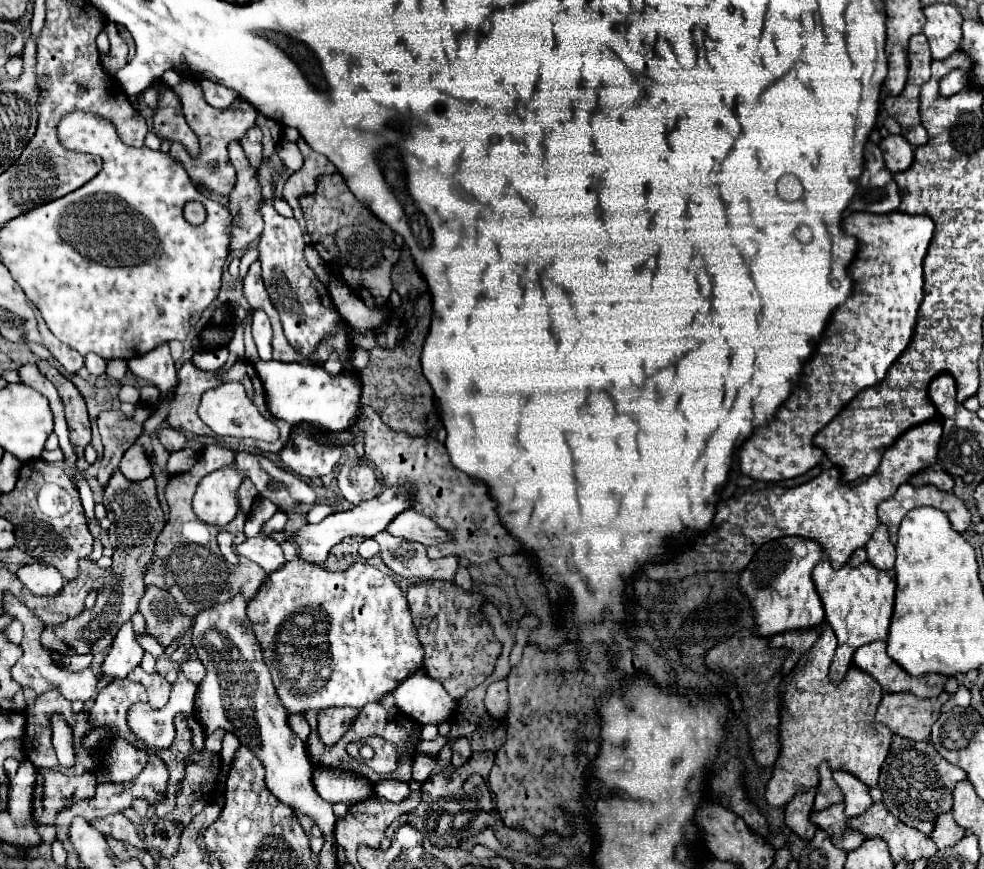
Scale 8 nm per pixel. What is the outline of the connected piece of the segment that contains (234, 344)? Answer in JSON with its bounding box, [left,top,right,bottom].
[228,322,244,362]

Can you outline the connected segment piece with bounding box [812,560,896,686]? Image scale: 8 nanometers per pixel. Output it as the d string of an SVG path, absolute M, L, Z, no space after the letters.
M822 560L812 570L812 580L822 600L826 622L830 624L830 628L834 630L838 638L838 648L830 664L830 680L832 684L838 686L844 674L848 672L848 668L852 666L852 656L860 646L876 642L876 640L886 640L890 618L892 618L896 580L894 580L894 572L878 570L868 562L856 568L846 564L840 570L834 570L828 560Z

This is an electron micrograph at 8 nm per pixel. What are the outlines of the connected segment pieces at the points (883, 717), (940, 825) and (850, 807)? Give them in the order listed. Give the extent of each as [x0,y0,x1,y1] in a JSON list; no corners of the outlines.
[[876,692,950,742],[930,812,966,850],[832,770,872,818]]

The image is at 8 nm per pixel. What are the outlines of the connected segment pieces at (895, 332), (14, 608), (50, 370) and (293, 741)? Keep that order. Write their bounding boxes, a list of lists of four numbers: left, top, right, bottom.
[[738,212,934,482],[2,592,96,702],[38,362,90,472],[192,596,336,836]]

